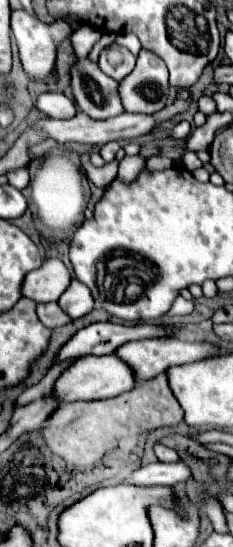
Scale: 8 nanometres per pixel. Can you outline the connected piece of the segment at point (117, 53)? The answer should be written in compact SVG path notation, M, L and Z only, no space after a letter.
M113 43L113 45L109 45L109 47L105 47L101 51L99 67L101 67L103 73L113 77L115 81L121 81L121 79L125 79L133 71L135 57L131 55L129 49Z

